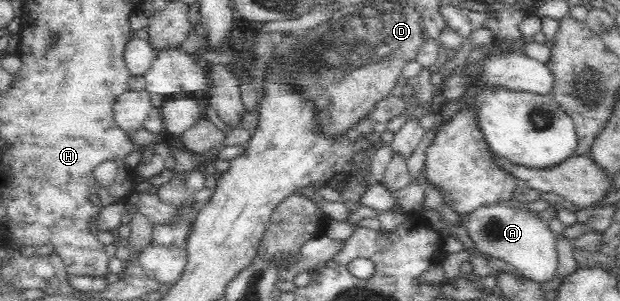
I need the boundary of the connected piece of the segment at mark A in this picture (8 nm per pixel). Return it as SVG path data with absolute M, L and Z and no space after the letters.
M495 203L471 211L467 218L468 235L481 253L509 262L525 279L537 284L555 278L559 262L556 249L557 234L549 229L549 224L541 221L541 217L537 217L536 212Z

